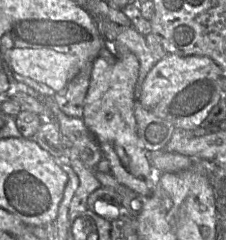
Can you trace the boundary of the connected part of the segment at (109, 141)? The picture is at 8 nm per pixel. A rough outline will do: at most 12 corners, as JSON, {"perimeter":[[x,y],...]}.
{"perimeter":[[108,44],[82,120],[115,179],[138,195],[158,173],[137,134],[139,61]]}

